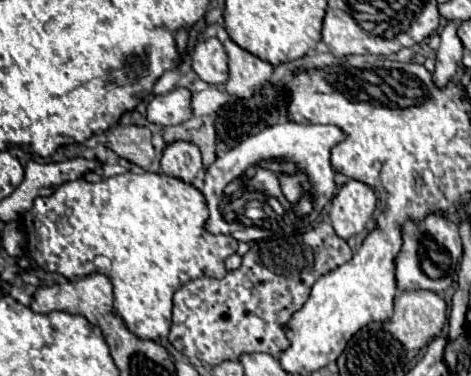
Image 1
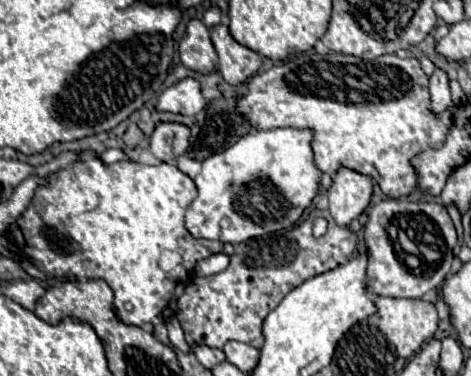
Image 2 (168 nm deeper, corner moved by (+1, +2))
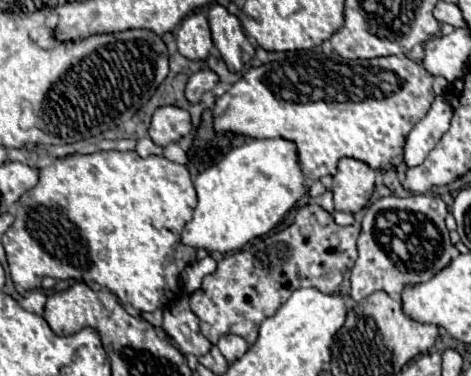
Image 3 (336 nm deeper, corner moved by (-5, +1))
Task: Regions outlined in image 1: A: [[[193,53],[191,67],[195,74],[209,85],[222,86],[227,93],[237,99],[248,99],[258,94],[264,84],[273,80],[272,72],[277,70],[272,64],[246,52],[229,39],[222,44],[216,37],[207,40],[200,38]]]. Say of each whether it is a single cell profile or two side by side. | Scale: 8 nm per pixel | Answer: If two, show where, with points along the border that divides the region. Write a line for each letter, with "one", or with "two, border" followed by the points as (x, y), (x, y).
A: two, border (223, 44), (228, 58), (228, 76), (223, 87)

